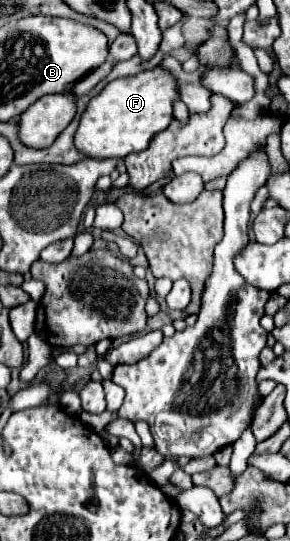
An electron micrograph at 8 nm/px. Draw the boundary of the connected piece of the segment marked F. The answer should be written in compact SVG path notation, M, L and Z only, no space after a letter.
M159 67L113 79L99 95L89 101L85 113L81 115L79 129L73 139L75 147L79 149L79 153L93 159L125 157L125 153L115 151L143 151L147 149L153 135L163 131L171 123L175 99L179 99L175 79Z

